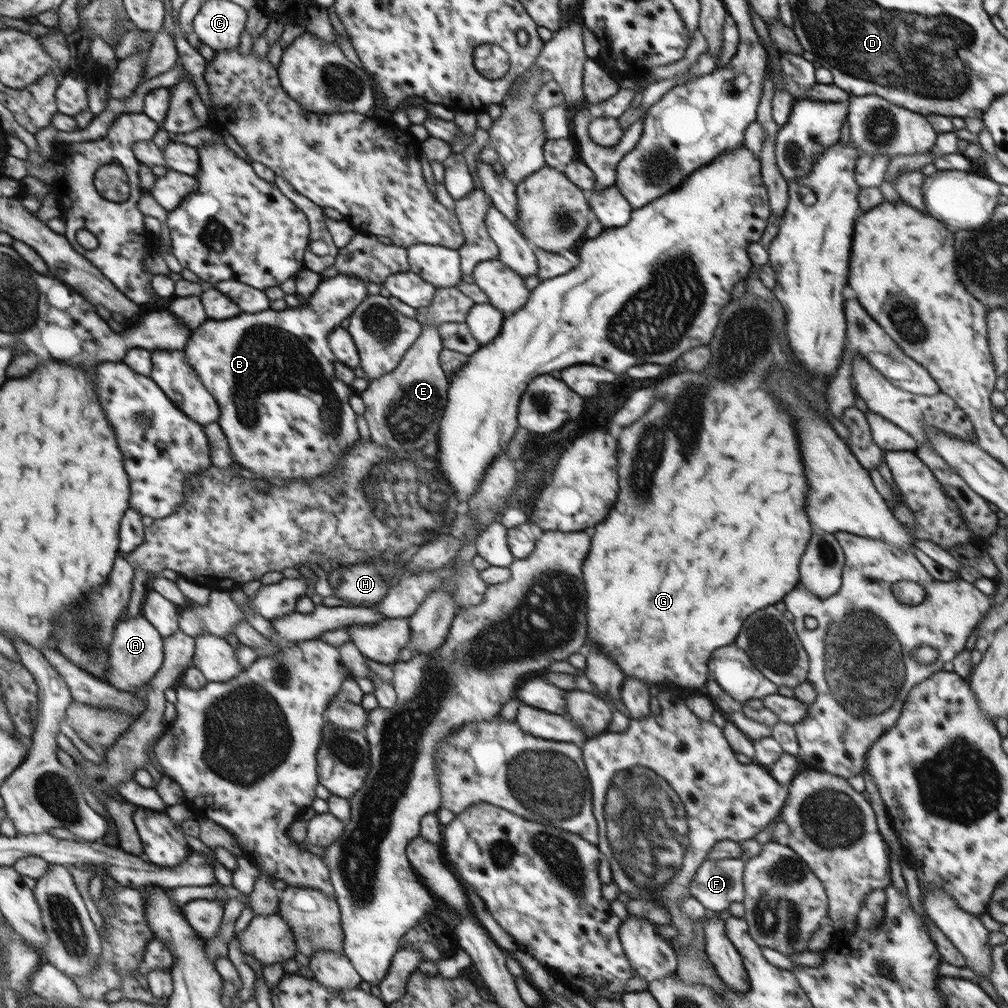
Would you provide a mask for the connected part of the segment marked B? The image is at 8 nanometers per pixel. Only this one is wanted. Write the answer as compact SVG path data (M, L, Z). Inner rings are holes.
M335 273L334 277L321 280L318 288L314 290L310 298L306 301L302 300L302 304L299 307L287 307L278 312L276 310L266 310L266 312L256 312L256 314L238 314L234 318L218 320L218 322L216 320L208 320L200 328L195 328L192 331L192 334L189 336L190 340L183 351L188 352L187 360L192 360L191 367L196 368L196 372L200 372L200 380L203 381L208 392L211 392L212 396L216 396L216 400L220 400L219 408L222 410L222 414L219 416L217 423L222 427L223 433L226 435L236 467L248 468L260 478L283 478L286 481L300 480L301 483L304 483L302 480L311 480L311 478L317 478L317 476L333 472L337 468L339 460L347 452L347 448L359 440L360 434L358 433L358 425L356 425L357 415L354 413L354 409L350 407L350 403L348 403L348 399L354 394L354 390L342 380L338 380L338 377L335 375L333 364L337 358L330 346L328 346L328 337L329 333L336 326L340 326L340 322L344 318L348 318L358 308L358 305L363 300L366 300L366 297L369 295L367 285L366 280L362 280L355 274Z

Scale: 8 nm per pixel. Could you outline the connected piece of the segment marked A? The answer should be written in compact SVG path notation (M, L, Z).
M141 614L126 619L115 630L115 639L111 644L111 663L105 672L106 683L120 691L132 693L138 687L155 679L162 670L164 658L166 658L166 640L156 628Z

